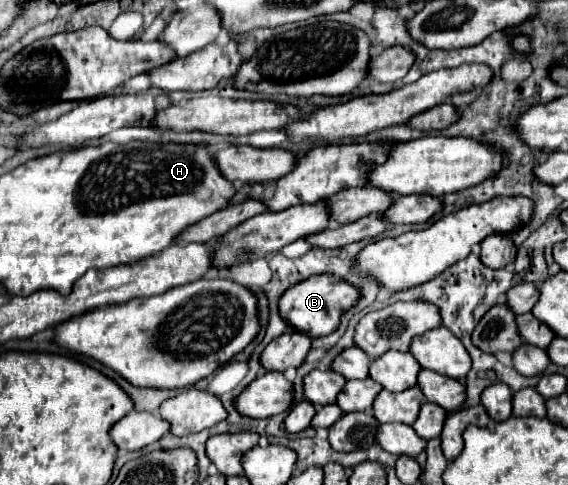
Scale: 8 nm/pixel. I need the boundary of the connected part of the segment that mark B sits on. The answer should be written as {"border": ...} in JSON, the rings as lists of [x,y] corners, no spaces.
{"border":[[[319,274],[307,278],[307,282],[299,282],[299,286],[289,288],[279,300],[279,312],[299,332],[311,338],[319,338],[335,332],[341,322],[341,316],[347,310],[351,310],[359,300],[361,300],[361,290],[357,286],[333,274]]]}

